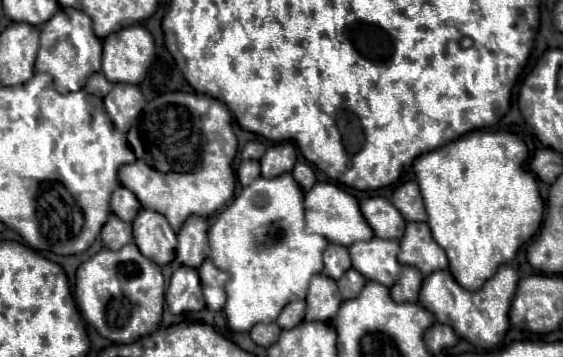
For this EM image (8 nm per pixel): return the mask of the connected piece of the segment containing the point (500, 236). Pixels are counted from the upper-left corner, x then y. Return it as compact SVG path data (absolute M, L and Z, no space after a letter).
M468 133L432 153L420 155L414 163L414 173L428 211L432 237L446 251L450 273L464 289L480 289L540 229L544 203L528 169L528 149L514 133Z

